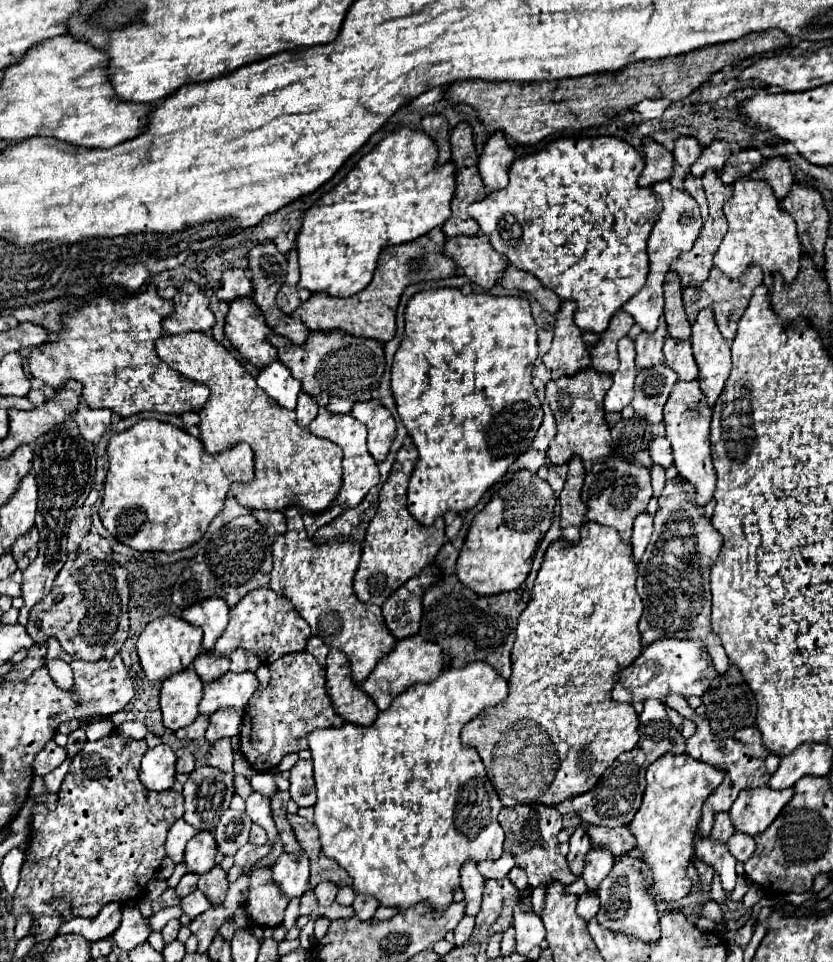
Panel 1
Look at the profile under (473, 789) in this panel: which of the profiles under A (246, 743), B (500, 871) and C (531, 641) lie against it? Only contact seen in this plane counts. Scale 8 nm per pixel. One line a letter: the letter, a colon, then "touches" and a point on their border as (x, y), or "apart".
A: touches (321, 728)
B: touches (491, 858)
C: touches (481, 762)

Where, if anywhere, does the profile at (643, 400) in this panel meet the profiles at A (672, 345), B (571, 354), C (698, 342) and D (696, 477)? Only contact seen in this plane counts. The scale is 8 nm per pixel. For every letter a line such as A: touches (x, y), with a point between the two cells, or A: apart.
A: touches (673, 370)
B: apart
C: apart
D: touches (667, 400)

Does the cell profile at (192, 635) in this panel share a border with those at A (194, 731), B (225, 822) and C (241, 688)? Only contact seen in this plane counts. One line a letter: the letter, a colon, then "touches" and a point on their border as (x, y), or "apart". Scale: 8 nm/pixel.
A: apart
B: apart
C: apart

